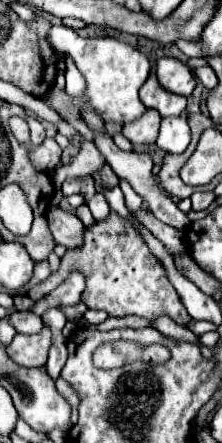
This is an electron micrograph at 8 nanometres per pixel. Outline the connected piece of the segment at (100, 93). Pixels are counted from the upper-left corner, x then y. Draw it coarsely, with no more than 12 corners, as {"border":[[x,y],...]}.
{"border":[[52,26],[104,122],[130,124],[146,108],[150,74],[140,50],[114,38],[82,38]]}

